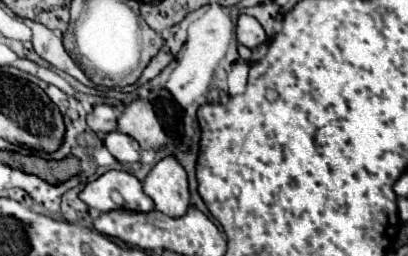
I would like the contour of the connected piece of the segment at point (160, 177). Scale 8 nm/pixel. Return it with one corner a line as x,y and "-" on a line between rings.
174,157
162,159
148,173
142,187
154,201
154,209
168,217
182,217
190,205
186,171

